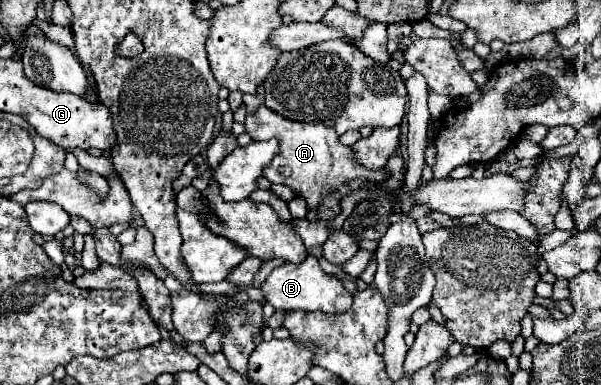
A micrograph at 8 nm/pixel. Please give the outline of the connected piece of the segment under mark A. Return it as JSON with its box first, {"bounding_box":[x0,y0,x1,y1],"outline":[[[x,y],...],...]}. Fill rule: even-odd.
{"bounding_box":[245,105,389,221],"outline":[[[259,105],[257,111],[249,113],[245,119],[245,133],[253,139],[253,141],[261,141],[261,139],[277,139],[279,141],[279,153],[273,157],[273,161],[263,169],[263,175],[271,181],[271,183],[283,183],[287,187],[291,187],[293,191],[301,191],[307,209],[325,209],[327,213],[317,213],[317,217],[321,221],[331,221],[333,219],[333,197],[323,195],[325,185],[329,187],[339,187],[341,183],[345,183],[345,179],[389,179],[389,173],[385,169],[365,169],[359,167],[359,163],[353,161],[351,149],[345,147],[339,139],[337,133],[331,131],[331,127],[323,127],[319,123],[299,123],[299,121],[289,121],[281,115],[277,115],[275,111],[267,109],[265,105]]]}

